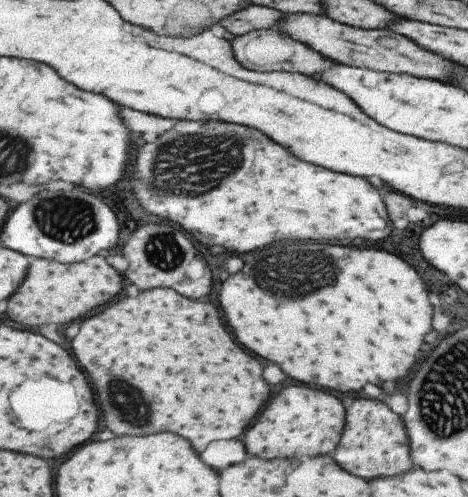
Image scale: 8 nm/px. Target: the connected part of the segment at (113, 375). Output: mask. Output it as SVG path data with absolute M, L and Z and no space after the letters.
M153 288L135 298L125 296L125 300L85 320L79 336L73 340L73 354L93 380L105 424L117 436L145 436L169 430L185 436L201 452L213 440L241 436L271 394L263 378L263 364L233 340L217 306L189 300L169 288Z

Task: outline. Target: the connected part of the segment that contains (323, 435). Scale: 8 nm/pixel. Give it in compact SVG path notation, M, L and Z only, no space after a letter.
M299 384L285 386L261 412L261 420L245 434L245 446L249 454L273 460L273 458L299 458L327 454L340 444L344 434L343 406L329 392Z

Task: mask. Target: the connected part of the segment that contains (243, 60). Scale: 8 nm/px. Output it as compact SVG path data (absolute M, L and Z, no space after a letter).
M276 28L256 29L244 36L235 37L232 41L232 48L235 52L236 60L244 68L252 69L253 71L286 71L316 76L320 71L337 64L322 58L318 53L311 50L311 48L301 45L301 42L294 40L291 36Z

